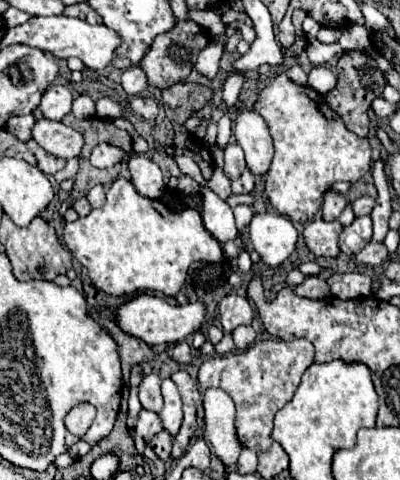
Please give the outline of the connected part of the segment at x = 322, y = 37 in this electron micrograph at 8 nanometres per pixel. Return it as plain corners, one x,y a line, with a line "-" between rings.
321,26
319,34
317,34
317,40
323,42
323,44
333,44
333,42
339,40
339,36
341,36
339,28
325,28
325,26

